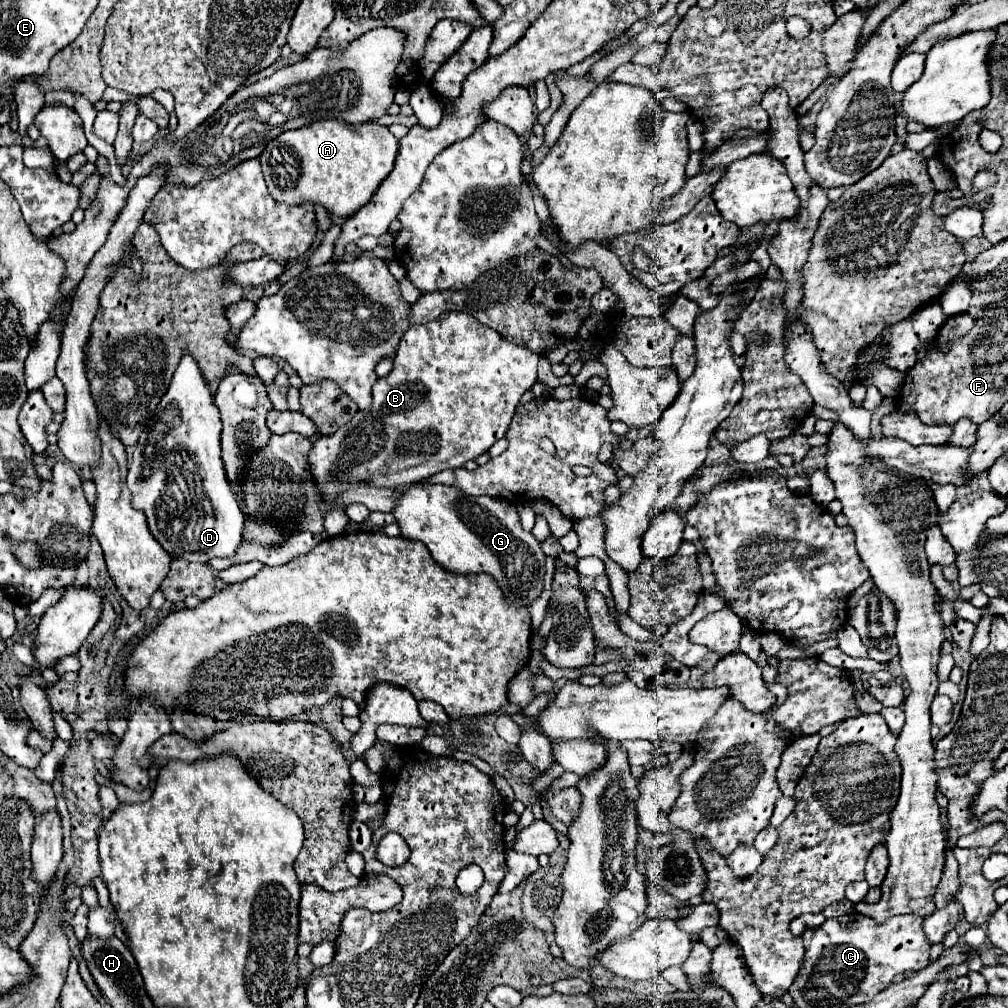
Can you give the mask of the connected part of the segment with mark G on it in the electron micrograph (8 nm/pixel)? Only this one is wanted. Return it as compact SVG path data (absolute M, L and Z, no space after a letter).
M420 482L410 484L404 488L404 496L400 496L394 512L398 520L398 526L402 530L404 538L420 540L430 550L432 558L448 572L454 574L490 574L500 590L504 592L504 598L508 602L514 602L516 606L530 606L544 588L544 552L540 548L540 542L530 534L524 532L520 526L518 512L514 504L504 502L500 498L492 496L472 496L468 498L462 490L452 486L420 486Z

